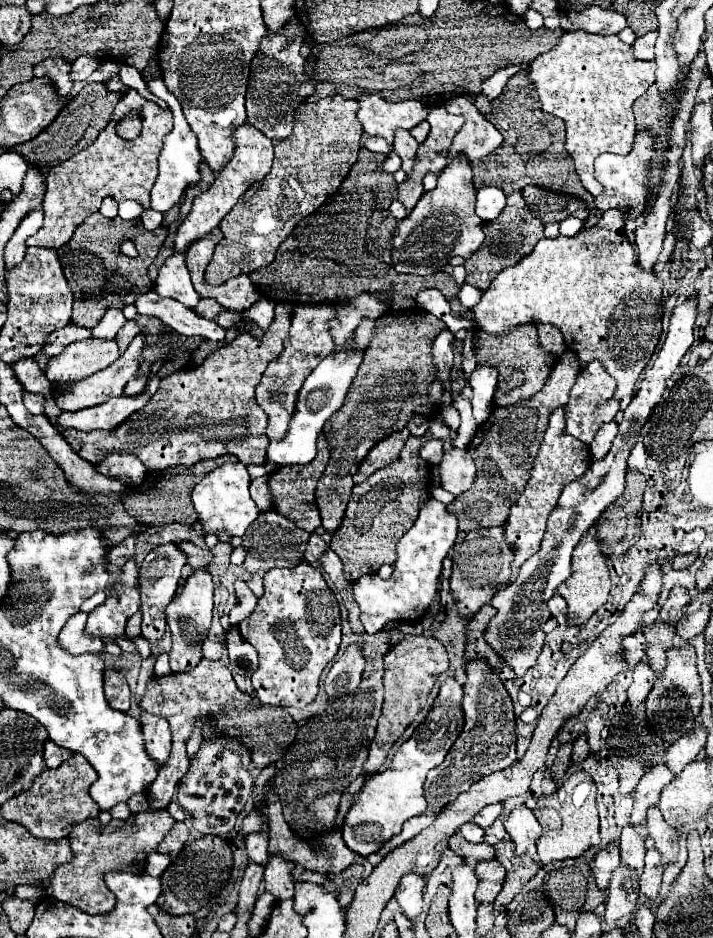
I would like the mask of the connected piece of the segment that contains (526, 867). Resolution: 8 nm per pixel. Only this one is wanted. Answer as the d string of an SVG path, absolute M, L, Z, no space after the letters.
M500 840L496 844L496 860L502 862L502 866L506 868L504 888L496 896L496 902L500 906L506 906L522 890L522 886L534 878L534 874L538 872L538 864L528 854L518 856L510 840Z

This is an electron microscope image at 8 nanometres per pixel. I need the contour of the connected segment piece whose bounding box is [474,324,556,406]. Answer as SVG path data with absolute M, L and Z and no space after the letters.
M520 324L518 328L510 328L510 332L504 332L502 336L490 336L488 332L476 330L474 334L474 352L478 356L480 364L492 364L492 366L502 366L500 370L500 380L506 380L514 370L522 370L526 374L526 380L522 386L504 392L504 390L496 390L494 396L494 404L496 406L510 406L518 400L526 400L532 398L536 392L540 392L546 384L546 378L552 372L552 366L556 362L556 358L552 354L548 354L540 342L538 342L538 332L534 324Z

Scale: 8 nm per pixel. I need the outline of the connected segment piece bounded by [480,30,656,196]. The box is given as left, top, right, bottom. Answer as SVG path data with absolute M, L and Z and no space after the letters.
M570 30L560 36L558 44L550 52L538 56L536 60L500 68L486 82L482 82L480 94L494 100L502 92L506 80L518 72L528 72L528 78L538 92L542 110L564 120L566 150L574 158L576 172L584 188L592 196L602 194L604 188L594 178L594 160L604 152L630 152L636 134L632 104L650 88L650 84L654 84L656 64L634 58L632 46L624 44L618 36L598 36L584 30Z

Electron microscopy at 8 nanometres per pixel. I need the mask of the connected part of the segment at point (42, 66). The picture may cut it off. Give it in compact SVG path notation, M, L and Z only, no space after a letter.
M46 58L42 60L36 68L34 68L34 76L42 78L48 76L56 88L60 96L66 96L72 90L72 80L70 80L70 66L72 62L66 58Z

